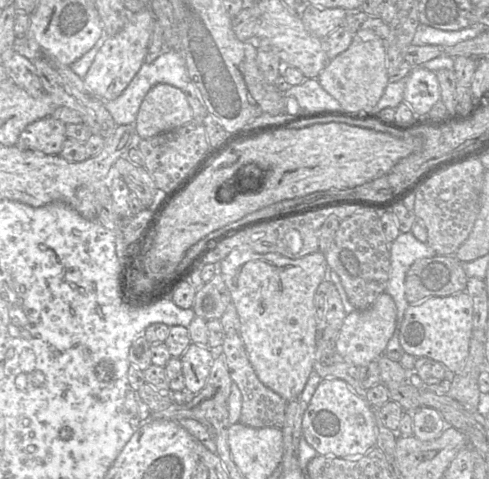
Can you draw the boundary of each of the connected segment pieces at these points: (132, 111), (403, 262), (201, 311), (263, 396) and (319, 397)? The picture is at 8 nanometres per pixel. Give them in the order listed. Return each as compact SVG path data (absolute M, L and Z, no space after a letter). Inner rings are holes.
M164 50L152 63L143 63L124 91L116 99L104 102L104 106L116 125L134 124L140 105L153 86L164 83L184 91L189 81L182 53Z
M400 232L399 236L389 245L390 250L390 273L387 281L386 289L384 292L388 293L394 300L396 305L396 327L392 337L387 343L384 355L390 352L398 351L400 358L402 356L401 351L404 351L399 342L399 333L401 324L404 318L404 313L409 306L409 303L405 297L405 277L410 266L417 260L434 257L436 254L435 250L432 249L427 243L419 241L411 232Z
M217 272L195 293L192 309L195 316L209 321L220 319L230 303L229 290L221 274Z
M240 334L225 335L221 346L230 377L238 386L242 396L239 423L253 428L272 427L282 429L287 401L259 380L248 359Z
M321 379L302 418L302 436L319 455L356 460L376 446L373 409L341 379Z

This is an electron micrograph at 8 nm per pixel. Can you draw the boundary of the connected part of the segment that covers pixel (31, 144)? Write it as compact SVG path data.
M51 116L36 120L20 133L16 147L47 155L59 155L66 140L66 125Z

